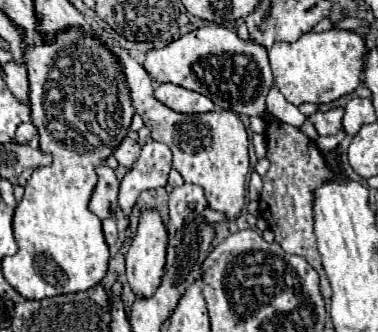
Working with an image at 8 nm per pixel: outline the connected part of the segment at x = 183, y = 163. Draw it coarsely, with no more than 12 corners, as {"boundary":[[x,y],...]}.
{"boundary":[[104,38],[136,112],[172,150],[172,168],[236,218],[250,170],[232,110],[180,114],[156,100],[148,72]]}

